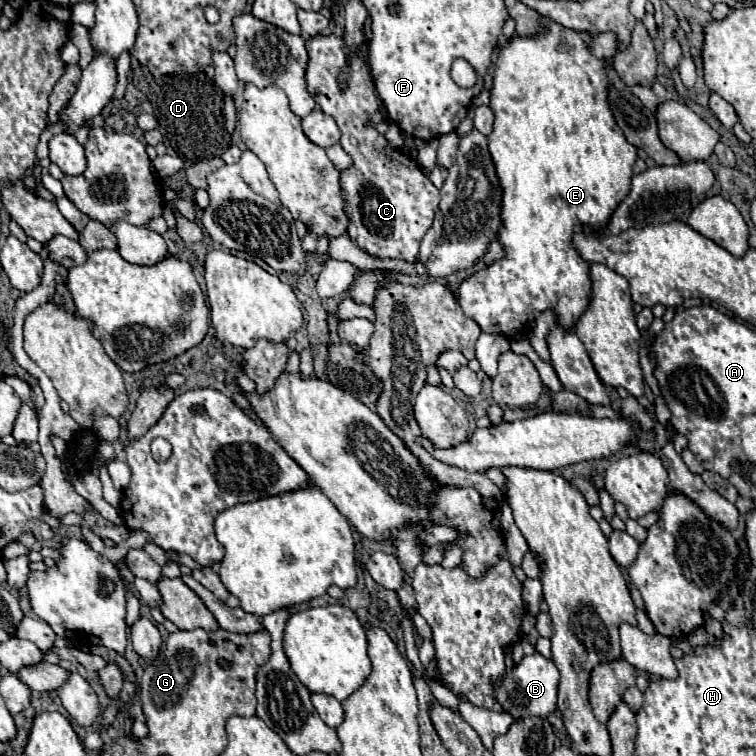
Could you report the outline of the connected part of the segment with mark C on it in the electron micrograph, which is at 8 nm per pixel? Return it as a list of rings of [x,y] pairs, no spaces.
[[[334,34],[316,36],[306,42],[306,50],[310,56],[304,76],[306,88],[322,112],[336,120],[342,134],[340,144],[354,160],[348,170],[340,172],[340,186],[346,204],[344,210],[350,220],[350,238],[362,250],[374,256],[400,258],[408,262],[418,260],[418,248],[430,224],[434,222],[440,192],[422,174],[414,160],[408,160],[398,150],[392,150],[384,136],[378,134],[374,126],[368,126],[372,114],[378,110],[376,86],[368,64],[360,56],[354,56],[350,64],[350,86],[348,90],[340,92],[336,76],[346,66],[342,38],[336,38]]]

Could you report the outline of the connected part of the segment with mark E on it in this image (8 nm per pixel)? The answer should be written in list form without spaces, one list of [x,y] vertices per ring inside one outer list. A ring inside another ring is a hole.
[[[542,18],[542,28],[544,30],[534,36],[512,36],[506,48],[500,48],[498,66],[494,68],[490,108],[496,118],[494,130],[488,136],[488,148],[504,188],[500,212],[502,230],[498,240],[506,256],[486,270],[462,280],[456,292],[464,314],[472,316],[482,332],[504,336],[522,330],[528,320],[536,318],[546,308],[554,308],[558,312],[558,322],[566,328],[586,310],[590,300],[588,264],[574,250],[572,234],[594,234],[598,226],[606,224],[614,208],[630,192],[632,164],[638,158],[636,148],[616,126],[610,104],[606,104],[606,88],[612,84],[608,78],[612,58],[600,60],[590,52],[590,42],[596,34],[564,28],[546,18]]]

